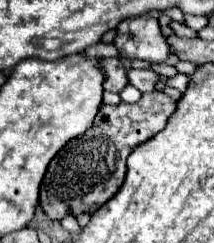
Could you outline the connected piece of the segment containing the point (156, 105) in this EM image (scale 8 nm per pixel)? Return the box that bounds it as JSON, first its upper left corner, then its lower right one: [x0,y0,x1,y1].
[39,91,175,219]

